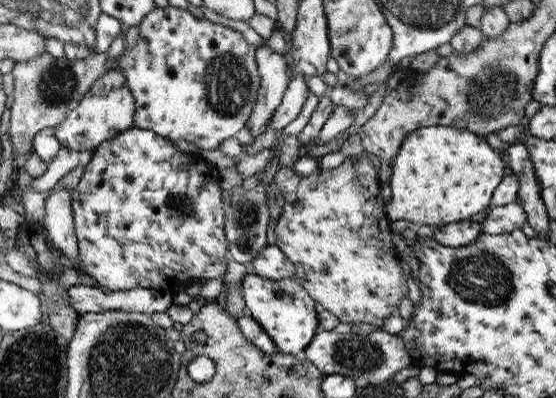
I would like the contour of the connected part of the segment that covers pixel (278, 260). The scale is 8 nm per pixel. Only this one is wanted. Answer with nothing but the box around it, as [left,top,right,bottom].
[248,245,294,281]

